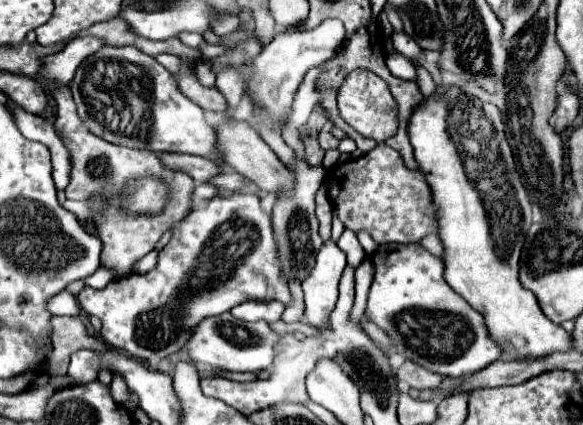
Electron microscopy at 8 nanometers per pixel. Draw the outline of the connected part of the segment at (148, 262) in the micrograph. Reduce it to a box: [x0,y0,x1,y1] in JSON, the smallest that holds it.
[133,250,157,274]

